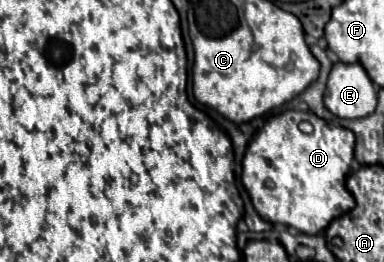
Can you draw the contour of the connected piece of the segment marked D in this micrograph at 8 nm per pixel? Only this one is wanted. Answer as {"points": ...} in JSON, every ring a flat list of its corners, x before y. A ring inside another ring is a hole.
{"points":[[284,111,272,115,264,127,250,141,244,161,242,161,242,183,250,193,250,199,260,213,262,219,270,223,282,223,288,227,296,227,302,233,314,235,328,227,328,223,344,213,348,213,356,203,350,191,346,189,346,175,351,171,354,160,355,135,344,127,334,127,328,121,312,115,310,111],[300,121,314,123,314,133,306,135,298,129]]}

